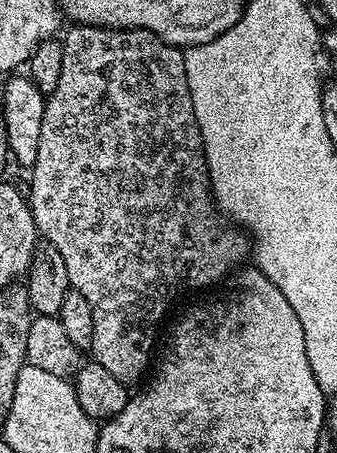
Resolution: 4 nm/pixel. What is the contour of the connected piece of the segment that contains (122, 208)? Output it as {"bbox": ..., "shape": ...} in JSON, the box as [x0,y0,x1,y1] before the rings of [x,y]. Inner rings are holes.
{"bbox":[29,25,253,383],"shape":[[[102,25],[70,26],[67,37],[62,38],[63,58],[61,59],[61,79],[57,87],[46,94],[45,119],[41,119],[41,143],[37,147],[37,159],[30,166],[31,193],[29,204],[35,220],[38,236],[48,246],[55,248],[65,261],[68,283],[76,293],[85,295],[93,313],[93,335],[90,352],[95,352],[94,364],[105,367],[113,379],[132,383],[143,373],[143,341],[155,333],[155,324],[167,313],[175,293],[183,293],[187,288],[207,289],[219,280],[230,278],[248,260],[253,245],[242,228],[228,223],[219,212],[211,195],[211,178],[207,176],[207,156],[203,150],[203,136],[195,122],[193,99],[189,95],[189,83],[183,62],[184,50],[170,45],[144,29],[108,29]]]}

